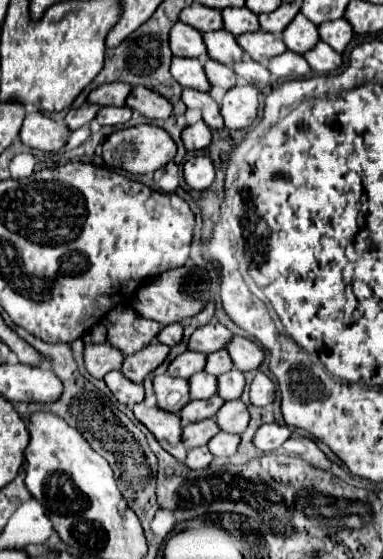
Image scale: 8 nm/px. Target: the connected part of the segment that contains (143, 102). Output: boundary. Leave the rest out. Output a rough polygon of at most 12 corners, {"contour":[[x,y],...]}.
{"contour":[[133,88],[131,110],[149,120],[165,120],[173,106],[149,88]]}

